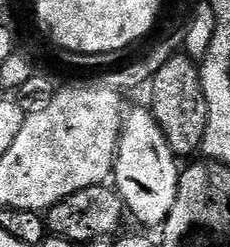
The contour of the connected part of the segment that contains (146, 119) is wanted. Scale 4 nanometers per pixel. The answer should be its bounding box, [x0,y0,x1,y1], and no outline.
[111,106,181,227]

